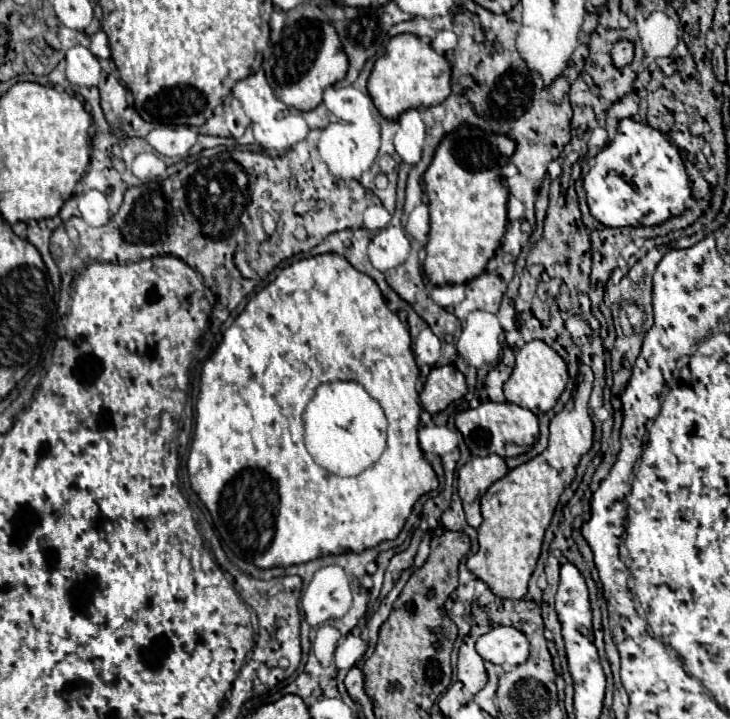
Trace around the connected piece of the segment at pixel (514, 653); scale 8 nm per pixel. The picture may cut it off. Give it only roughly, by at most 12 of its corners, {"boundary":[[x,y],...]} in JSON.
{"boundary":[[495,626],[475,642],[491,664],[523,664],[529,640]]}

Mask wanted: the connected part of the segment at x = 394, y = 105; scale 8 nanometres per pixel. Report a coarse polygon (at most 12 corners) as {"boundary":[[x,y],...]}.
{"boundary":[[413,34],[389,40],[367,80],[379,114],[441,104],[451,66]]}

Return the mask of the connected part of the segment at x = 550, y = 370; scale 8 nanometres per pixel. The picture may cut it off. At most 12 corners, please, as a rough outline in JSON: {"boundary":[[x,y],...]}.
{"boundary":[[541,340],[515,354],[505,398],[549,412],[567,386],[565,360]]}

